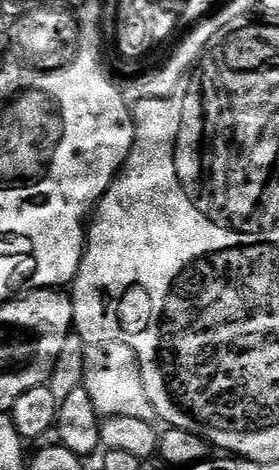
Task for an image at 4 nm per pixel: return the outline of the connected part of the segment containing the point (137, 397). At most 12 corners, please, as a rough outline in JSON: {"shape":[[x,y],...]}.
{"shape":[[89,346],[83,387],[101,418],[151,418],[140,361]]}

